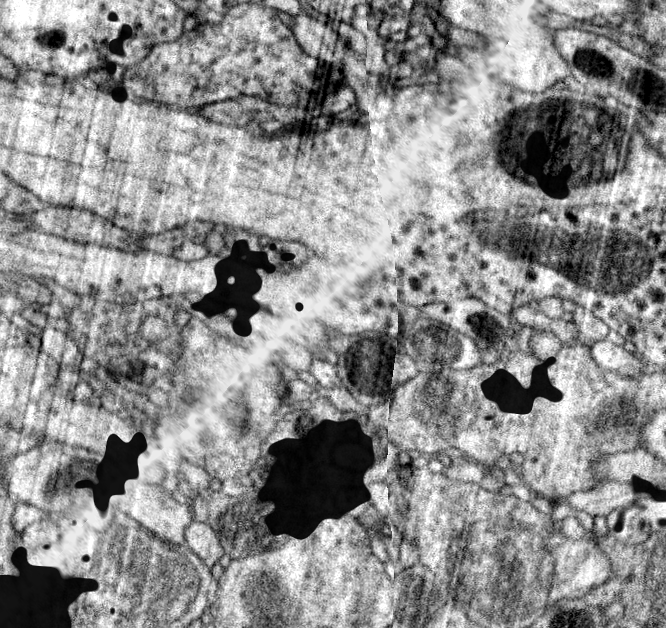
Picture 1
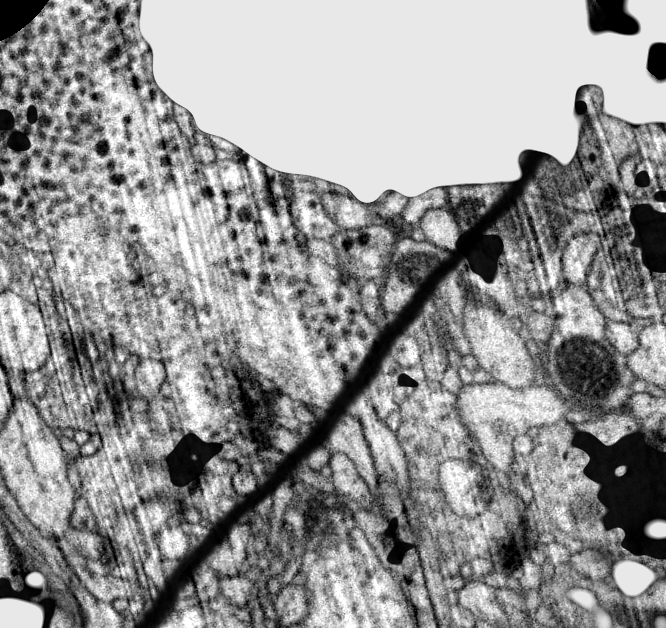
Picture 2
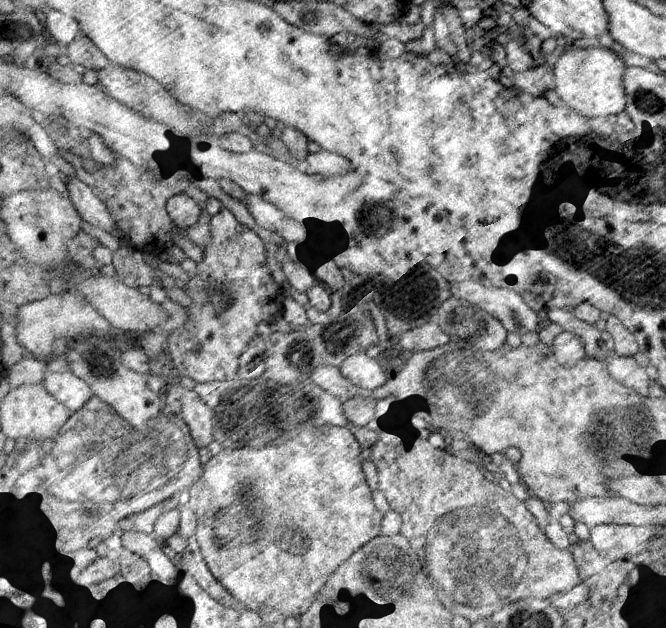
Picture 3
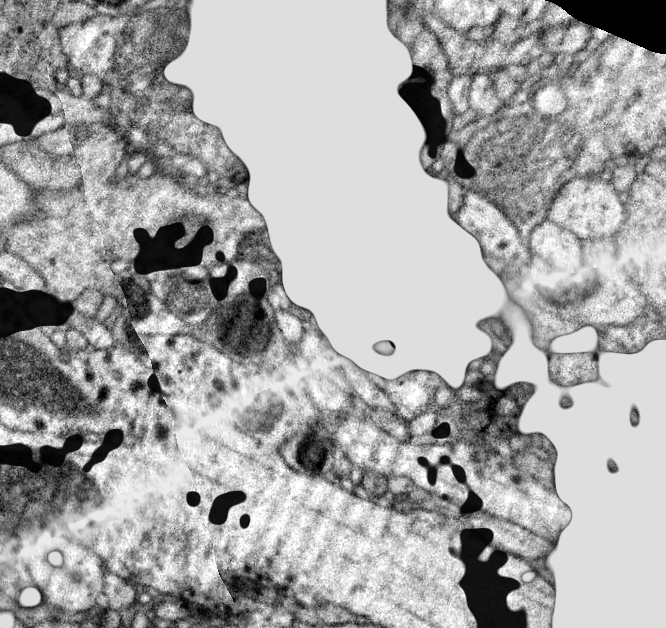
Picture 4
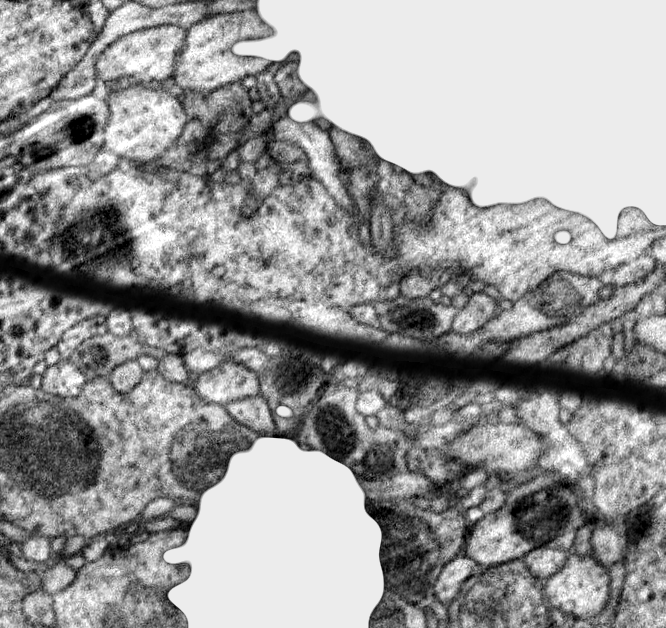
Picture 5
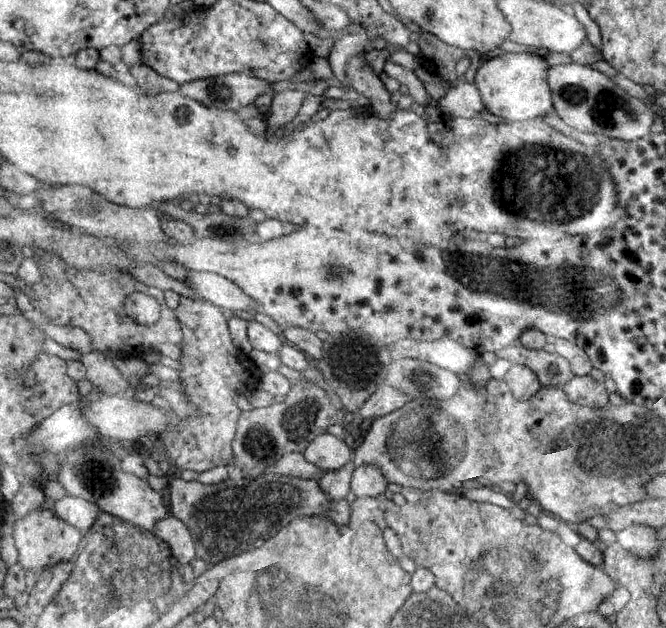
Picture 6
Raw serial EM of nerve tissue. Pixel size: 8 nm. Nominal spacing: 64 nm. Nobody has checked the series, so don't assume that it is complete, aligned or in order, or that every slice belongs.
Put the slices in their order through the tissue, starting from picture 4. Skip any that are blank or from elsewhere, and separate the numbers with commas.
4, 1, 3, 6, 5, 2

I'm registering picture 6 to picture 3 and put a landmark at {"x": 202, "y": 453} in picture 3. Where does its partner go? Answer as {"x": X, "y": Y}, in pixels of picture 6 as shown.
{"x": 190, "y": 568}

